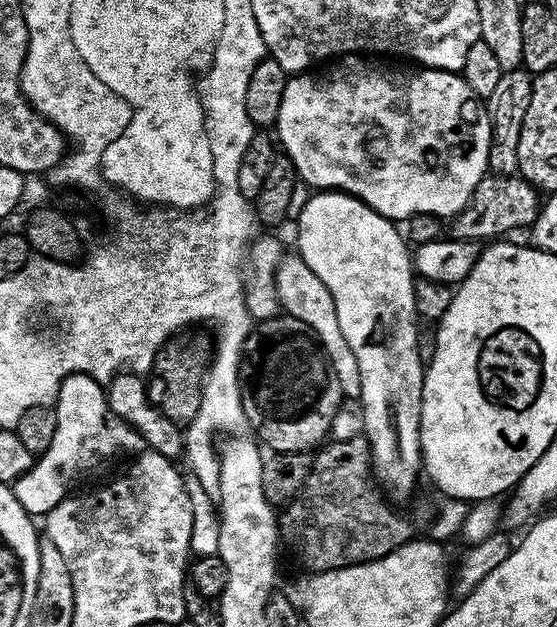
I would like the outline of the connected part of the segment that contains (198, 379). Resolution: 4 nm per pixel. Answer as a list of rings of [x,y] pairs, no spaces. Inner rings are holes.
[[[191,333],[173,336],[160,349],[146,381],[148,397],[157,411],[179,427],[187,426],[198,415],[198,409],[202,406],[204,379],[213,362],[213,338],[208,338],[204,333]]]

